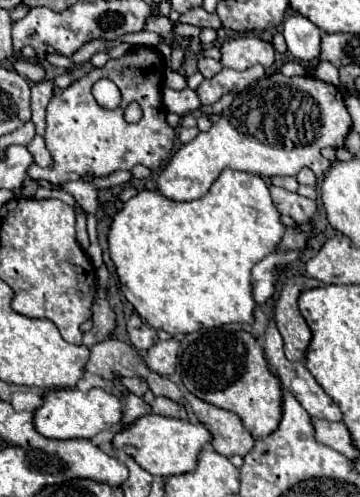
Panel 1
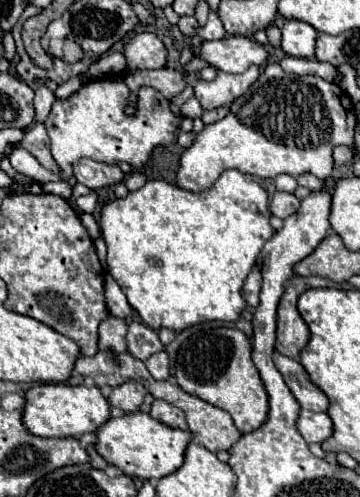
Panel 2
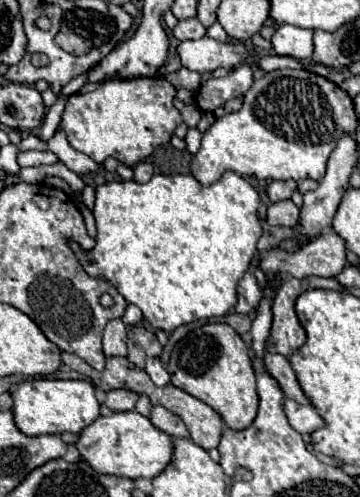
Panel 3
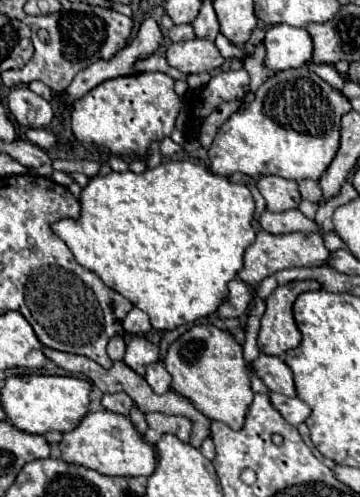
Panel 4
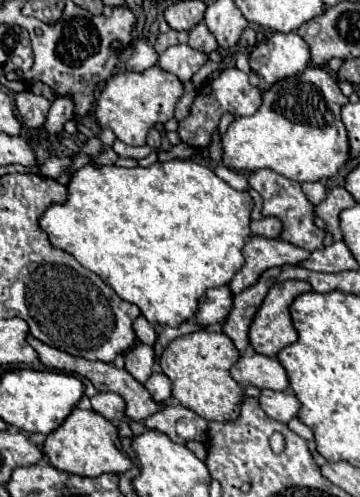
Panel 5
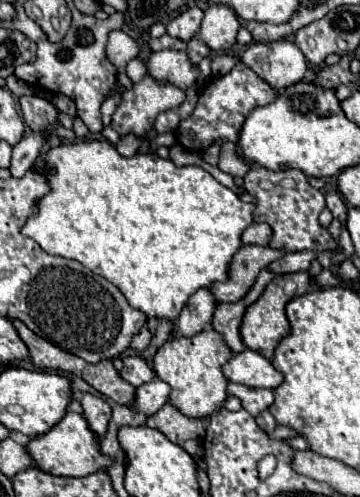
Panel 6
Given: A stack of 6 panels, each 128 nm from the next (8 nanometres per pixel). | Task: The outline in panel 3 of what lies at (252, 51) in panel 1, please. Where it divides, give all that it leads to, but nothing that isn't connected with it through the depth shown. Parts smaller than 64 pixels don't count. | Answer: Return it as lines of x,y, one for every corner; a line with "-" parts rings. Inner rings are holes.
202,36
200,40
184,40
176,48
180,56
180,64
192,72
210,74
216,68
240,66
246,58
246,46
234,42
216,42
210,36

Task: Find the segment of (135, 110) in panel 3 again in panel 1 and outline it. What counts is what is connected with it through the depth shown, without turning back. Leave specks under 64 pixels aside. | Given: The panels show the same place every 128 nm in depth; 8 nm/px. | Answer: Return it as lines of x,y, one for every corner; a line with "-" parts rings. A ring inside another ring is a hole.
134,48
122,58
110,60
102,68
90,70
84,78
70,84
62,94
56,94
46,110
46,146
54,158
52,168
28,168
30,178
44,178
52,184
64,184
70,180
80,180
86,172
96,176
110,174
114,170
130,170
136,164
142,164
150,170
156,170
160,162
170,154
176,132
166,120
166,108
162,104
162,60
156,48
-
108,78
112,80
122,94
118,108
102,108
94,96
94,82
-
136,100
142,106
142,120
136,124
126,124
124,108
128,102

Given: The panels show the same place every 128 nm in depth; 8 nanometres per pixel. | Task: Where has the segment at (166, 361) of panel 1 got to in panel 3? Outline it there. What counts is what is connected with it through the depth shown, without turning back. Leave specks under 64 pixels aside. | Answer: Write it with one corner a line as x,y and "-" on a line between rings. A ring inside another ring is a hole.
148,358
144,370
156,386
166,386
170,382
170,374
166,372
166,368
162,366
162,362
158,358

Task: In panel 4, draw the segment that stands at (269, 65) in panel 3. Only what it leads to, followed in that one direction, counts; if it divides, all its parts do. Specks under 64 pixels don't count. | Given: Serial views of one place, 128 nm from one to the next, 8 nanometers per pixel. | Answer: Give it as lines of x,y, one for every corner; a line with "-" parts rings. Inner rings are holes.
222,34
216,36
216,48
220,50
220,54
222,54
226,60
232,60
232,58
244,58
242,50
238,50
234,44
230,44
-
308,64
308,68
312,72
316,72
322,80
326,80
338,92
340,92
340,88
344,88
344,78
334,70
334,66
330,66
330,64

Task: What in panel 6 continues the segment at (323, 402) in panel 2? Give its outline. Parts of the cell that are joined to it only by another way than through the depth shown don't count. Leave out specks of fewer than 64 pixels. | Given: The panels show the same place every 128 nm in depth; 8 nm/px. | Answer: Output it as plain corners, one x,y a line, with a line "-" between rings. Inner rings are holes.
248,348
224,364
224,376
228,382
252,388
276,388
282,382
282,374
274,370
270,360

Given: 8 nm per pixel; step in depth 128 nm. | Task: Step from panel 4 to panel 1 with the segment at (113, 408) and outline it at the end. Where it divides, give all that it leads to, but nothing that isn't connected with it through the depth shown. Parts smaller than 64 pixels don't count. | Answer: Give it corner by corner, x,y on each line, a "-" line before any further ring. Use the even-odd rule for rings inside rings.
122,378
120,384
124,386
126,392
130,392
134,396
144,396
144,392
148,390
148,384
142,378

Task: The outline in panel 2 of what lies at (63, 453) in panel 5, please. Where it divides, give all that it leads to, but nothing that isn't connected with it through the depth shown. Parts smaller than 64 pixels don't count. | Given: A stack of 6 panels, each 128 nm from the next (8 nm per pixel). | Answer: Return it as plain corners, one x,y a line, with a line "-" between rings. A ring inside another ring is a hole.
132,412
122,418
110,418
94,434
96,452
108,464
120,468
126,476
136,476
140,480
158,480
178,470
184,462
184,452
190,440
190,432
168,428
144,412

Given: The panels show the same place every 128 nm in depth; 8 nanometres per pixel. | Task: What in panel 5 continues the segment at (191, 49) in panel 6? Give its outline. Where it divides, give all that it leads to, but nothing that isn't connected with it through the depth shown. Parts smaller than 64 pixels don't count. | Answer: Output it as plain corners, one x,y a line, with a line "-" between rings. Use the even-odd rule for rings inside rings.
200,22
198,26
194,26
194,28
190,30
188,46
190,46
190,48
196,48
196,50
200,50
200,52
206,52
206,54
210,54
210,52
214,52
214,50
218,48
214,36
208,32
208,28
206,28
204,22

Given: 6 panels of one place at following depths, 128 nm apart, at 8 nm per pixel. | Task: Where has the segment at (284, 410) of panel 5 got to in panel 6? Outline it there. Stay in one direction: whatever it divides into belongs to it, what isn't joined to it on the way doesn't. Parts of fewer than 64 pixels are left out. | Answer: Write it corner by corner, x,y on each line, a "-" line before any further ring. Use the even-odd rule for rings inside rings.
230,382
226,392
228,396
236,396
242,402
242,408
252,416
258,416
274,402
274,394
268,388
248,388
248,386

